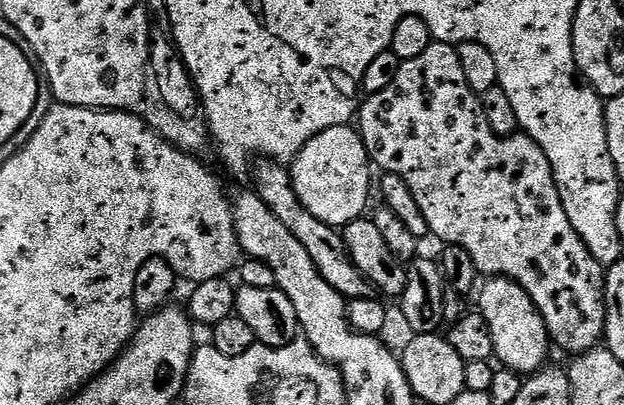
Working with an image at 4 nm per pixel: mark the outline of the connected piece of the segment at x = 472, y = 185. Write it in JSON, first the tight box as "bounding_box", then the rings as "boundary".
{"bounding_box":[356,41,606,355],"boundary":[[[434,41],[428,47],[428,51],[416,55],[416,59],[403,61],[400,71],[396,71],[396,79],[392,79],[392,83],[388,83],[388,87],[384,87],[384,91],[369,94],[361,102],[356,114],[356,128],[362,135],[362,142],[368,151],[371,162],[377,168],[379,165],[379,170],[382,173],[400,175],[400,179],[404,179],[404,183],[408,183],[409,189],[412,190],[412,196],[415,197],[420,211],[424,214],[424,219],[428,219],[428,227],[435,238],[438,236],[446,245],[464,247],[464,251],[468,251],[468,255],[472,255],[479,274],[483,278],[507,277],[520,287],[524,287],[524,291],[528,291],[532,303],[536,303],[540,315],[546,321],[546,326],[550,328],[551,342],[557,348],[559,345],[564,352],[570,353],[569,355],[581,355],[590,352],[603,340],[606,331],[606,275],[604,267],[594,258],[592,251],[588,251],[588,247],[584,247],[584,239],[580,239],[580,235],[576,235],[576,227],[572,227],[572,223],[568,223],[568,215],[564,211],[560,191],[554,182],[552,167],[548,163],[548,155],[544,155],[544,151],[540,151],[536,142],[521,131],[512,137],[498,137],[496,131],[492,131],[492,127],[488,127],[488,119],[484,119],[482,98],[472,91],[472,87],[468,87],[468,79],[464,79],[464,70],[460,68],[460,55],[455,46],[445,45],[442,41]]]}

